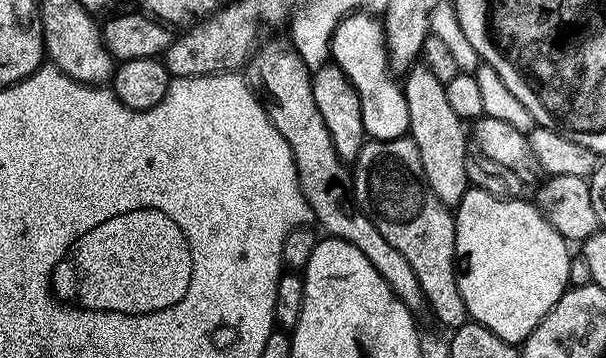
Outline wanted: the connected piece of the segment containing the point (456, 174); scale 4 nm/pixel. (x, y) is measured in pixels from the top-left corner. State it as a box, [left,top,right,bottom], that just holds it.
[402,63,469,207]

